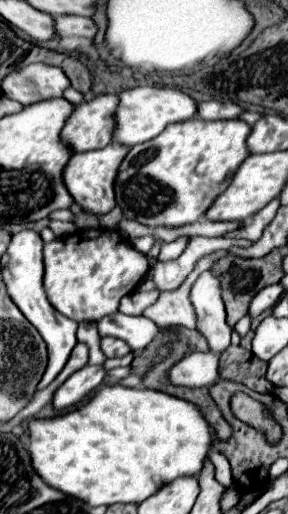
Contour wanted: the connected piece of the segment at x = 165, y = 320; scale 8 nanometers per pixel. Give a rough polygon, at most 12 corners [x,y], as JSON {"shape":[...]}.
{"shape":[[202,256],[181,287],[162,291],[142,314],[158,326],[196,328],[190,306],[192,284],[222,258]]}

